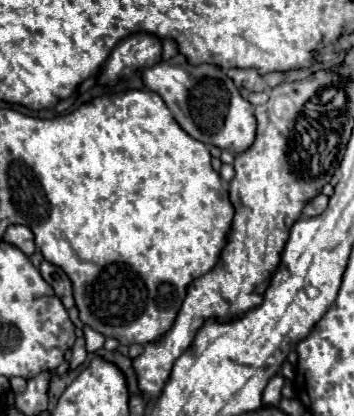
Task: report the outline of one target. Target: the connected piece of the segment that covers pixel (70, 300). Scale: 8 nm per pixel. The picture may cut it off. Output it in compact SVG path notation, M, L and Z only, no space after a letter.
M42 261L40 273L52 285L54 293L60 297L64 307L72 309L74 307L74 297L72 297L72 285L70 285L70 279L66 277L66 273L60 267L56 267L56 265L48 263L48 261Z

